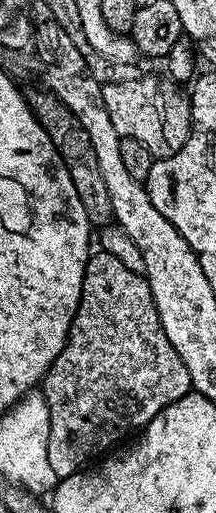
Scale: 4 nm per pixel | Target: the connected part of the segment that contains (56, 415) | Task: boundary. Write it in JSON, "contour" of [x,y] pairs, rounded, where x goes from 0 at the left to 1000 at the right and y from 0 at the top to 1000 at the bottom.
{"contour":[[[444,491],[412,501],[389,524],[370,596],[333,618],[287,686],[269,686],[250,710],[231,710],[213,725],[194,758],[231,795],[231,912],[250,912],[264,934],[403,910],[407,893],[440,895],[514,879],[551,854],[681,830],[731,803],[875,768],[889,760],[880,725],[861,725],[861,710],[843,710],[824,686],[806,686],[787,663],[769,663],[769,647],[750,647],[713,577],[648,526],[583,522],[565,507],[495,491]]]}

